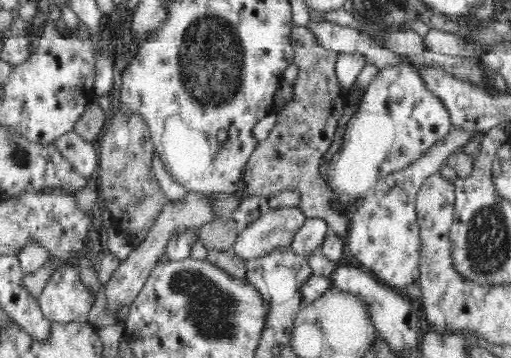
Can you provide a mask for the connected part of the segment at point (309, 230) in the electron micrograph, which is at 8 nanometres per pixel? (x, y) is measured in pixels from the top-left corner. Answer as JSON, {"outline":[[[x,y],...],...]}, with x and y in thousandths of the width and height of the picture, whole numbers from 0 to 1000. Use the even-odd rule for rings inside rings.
{"outline":[[[626,606],[601,612],[595,634],[579,651],[569,687],[583,712],[609,718],[614,707],[624,707],[646,645],[642,620]]]}

